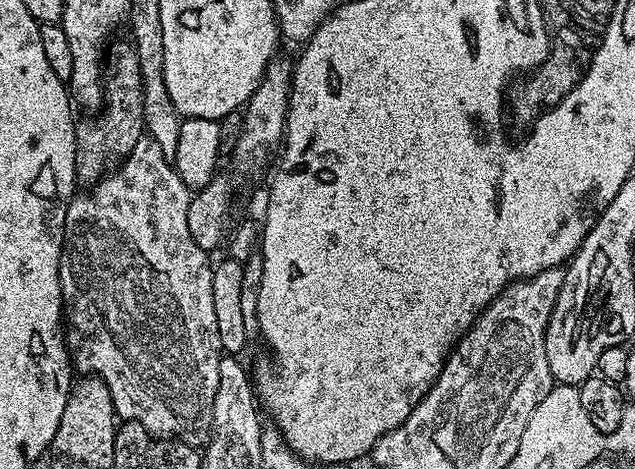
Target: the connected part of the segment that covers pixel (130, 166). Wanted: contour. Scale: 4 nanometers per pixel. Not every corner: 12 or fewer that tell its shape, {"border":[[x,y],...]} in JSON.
{"border":[[147,135],[73,196],[71,364],[203,447],[218,363],[192,193]]}

